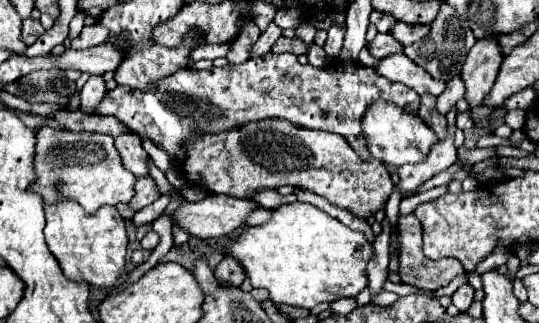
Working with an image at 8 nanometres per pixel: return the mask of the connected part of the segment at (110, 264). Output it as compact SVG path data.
M61 201L57 205L45 207L45 215L45 239L51 253L57 257L63 275L95 287L113 287L125 271L125 255L129 243L125 221L121 215L117 215L117 209L101 207L95 215L85 215L75 201Z

